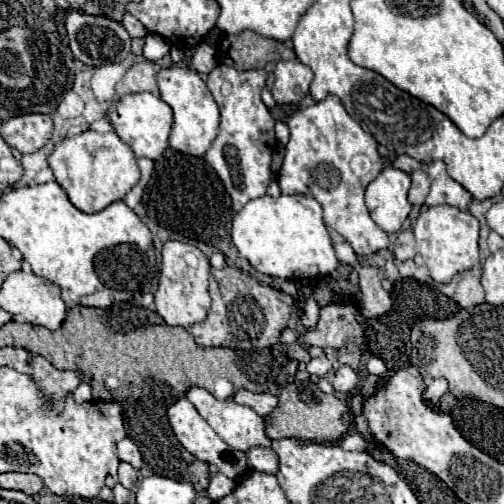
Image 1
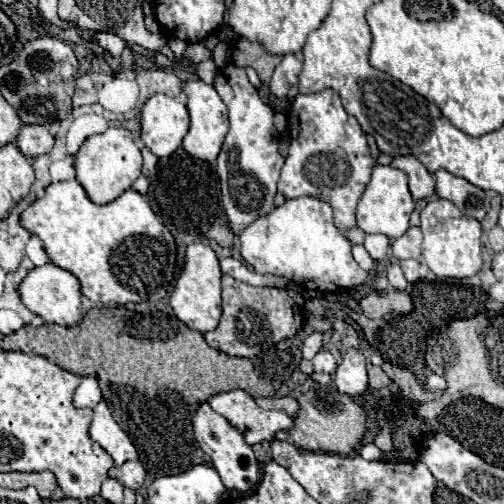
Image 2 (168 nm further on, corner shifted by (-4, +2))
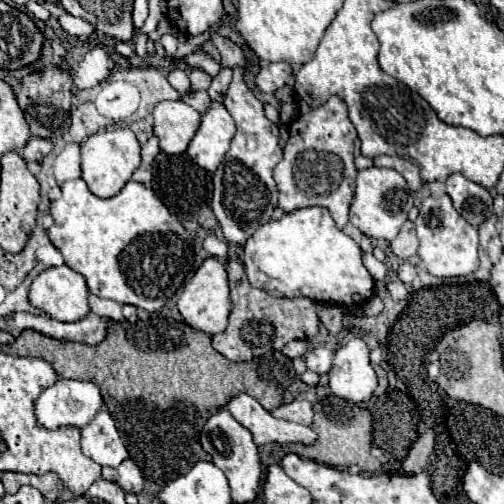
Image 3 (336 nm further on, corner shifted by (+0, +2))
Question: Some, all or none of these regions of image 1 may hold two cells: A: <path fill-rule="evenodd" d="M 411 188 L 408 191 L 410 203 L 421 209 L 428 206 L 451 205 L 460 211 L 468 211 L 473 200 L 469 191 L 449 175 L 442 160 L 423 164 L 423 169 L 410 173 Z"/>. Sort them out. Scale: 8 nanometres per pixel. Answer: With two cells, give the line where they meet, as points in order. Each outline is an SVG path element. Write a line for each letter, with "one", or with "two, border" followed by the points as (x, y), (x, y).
A: two, border (423, 169), (429, 182), (429, 190), (423, 203), (425, 206)

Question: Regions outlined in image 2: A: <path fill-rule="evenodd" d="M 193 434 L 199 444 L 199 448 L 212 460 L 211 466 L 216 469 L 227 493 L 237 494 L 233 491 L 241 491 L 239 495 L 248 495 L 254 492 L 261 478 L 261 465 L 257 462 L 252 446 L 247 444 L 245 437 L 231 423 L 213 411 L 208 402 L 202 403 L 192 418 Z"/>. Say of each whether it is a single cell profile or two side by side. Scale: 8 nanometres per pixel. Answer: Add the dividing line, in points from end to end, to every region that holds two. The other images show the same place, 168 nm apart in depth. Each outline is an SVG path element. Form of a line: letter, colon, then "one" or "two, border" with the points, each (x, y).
A: one

